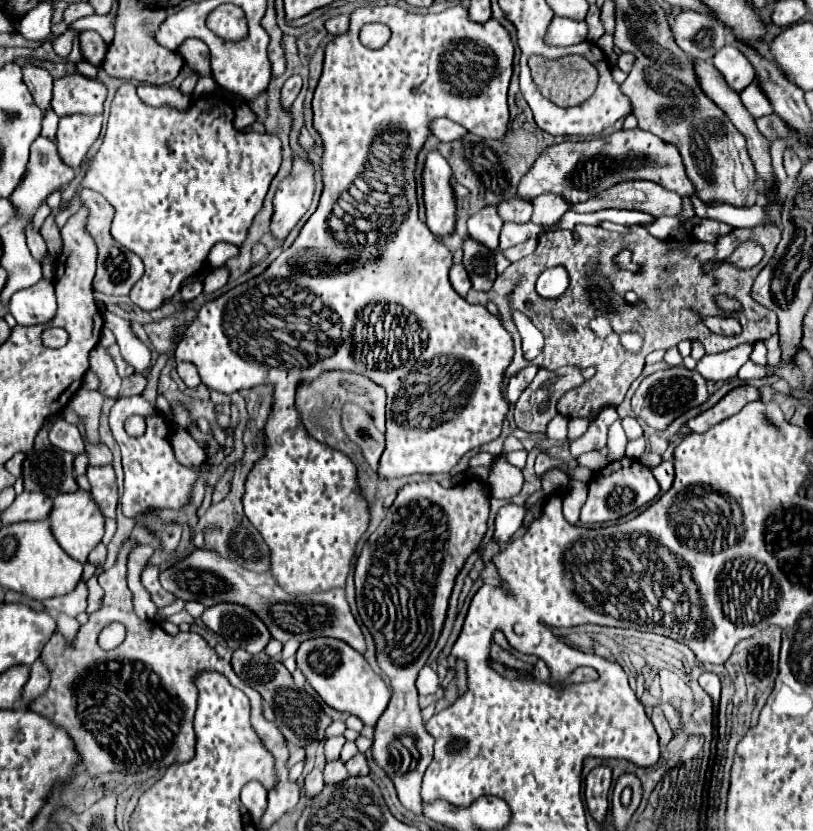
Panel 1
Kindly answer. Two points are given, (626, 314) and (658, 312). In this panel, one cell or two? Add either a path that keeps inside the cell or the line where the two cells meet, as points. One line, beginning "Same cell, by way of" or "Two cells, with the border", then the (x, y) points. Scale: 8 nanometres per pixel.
Same cell, by way of (642, 312)

